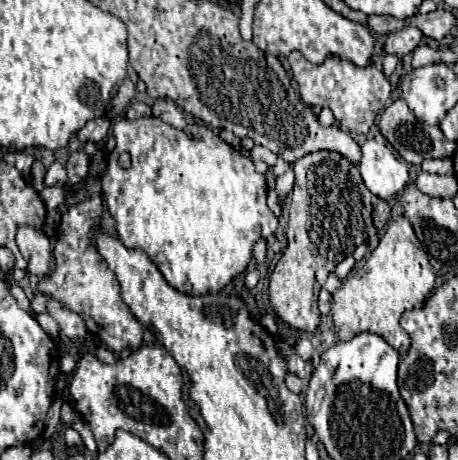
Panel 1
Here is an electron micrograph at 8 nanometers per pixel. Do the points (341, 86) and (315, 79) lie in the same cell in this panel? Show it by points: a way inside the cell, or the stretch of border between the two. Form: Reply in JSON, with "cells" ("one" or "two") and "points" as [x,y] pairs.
{"cells":"one","points":[[322,89]]}

